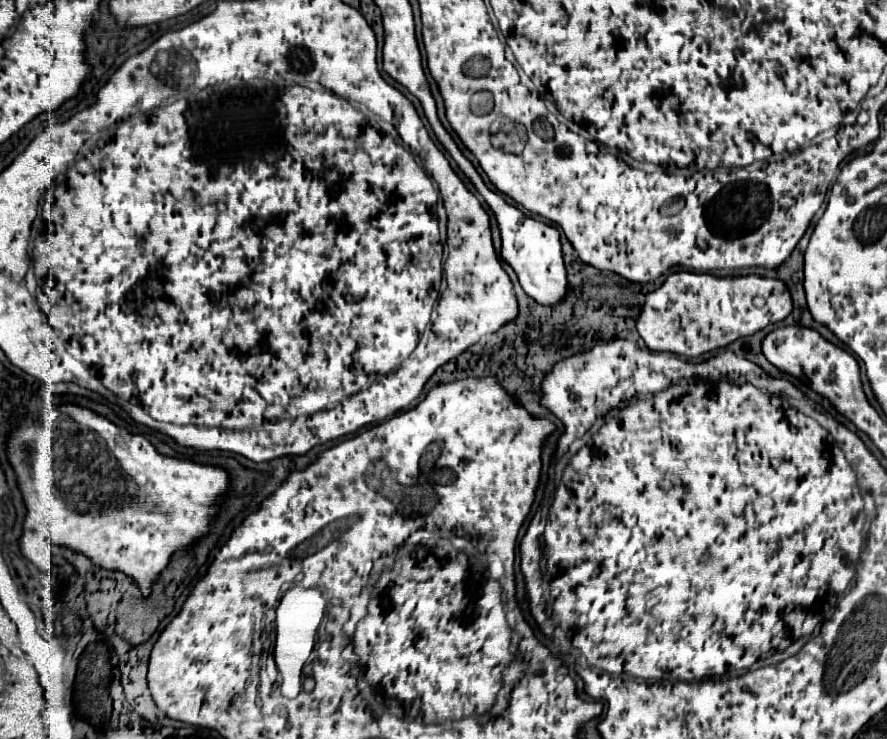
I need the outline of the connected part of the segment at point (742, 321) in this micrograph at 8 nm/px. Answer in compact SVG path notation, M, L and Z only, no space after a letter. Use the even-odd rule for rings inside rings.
M680 271L672 273L660 289L646 297L636 327L652 351L700 357L786 319L790 311L792 297L778 279L762 279L758 275L712 277Z

